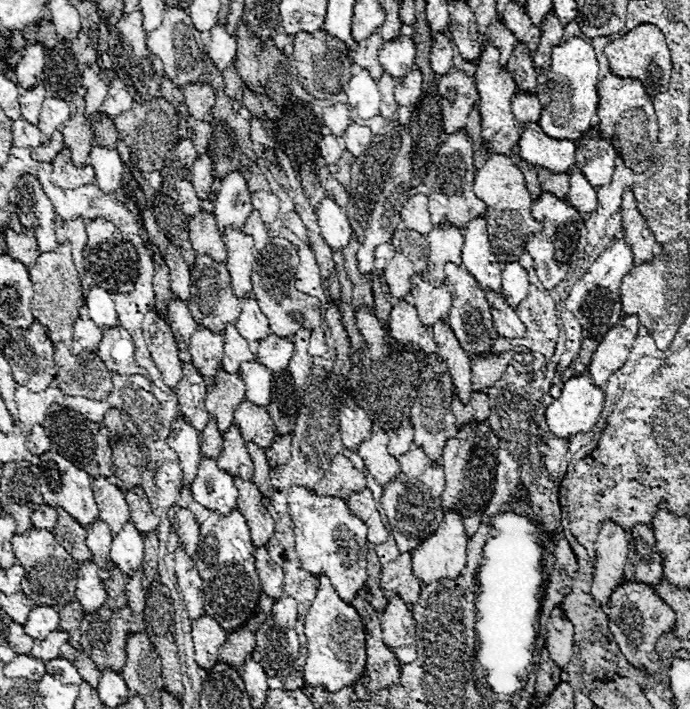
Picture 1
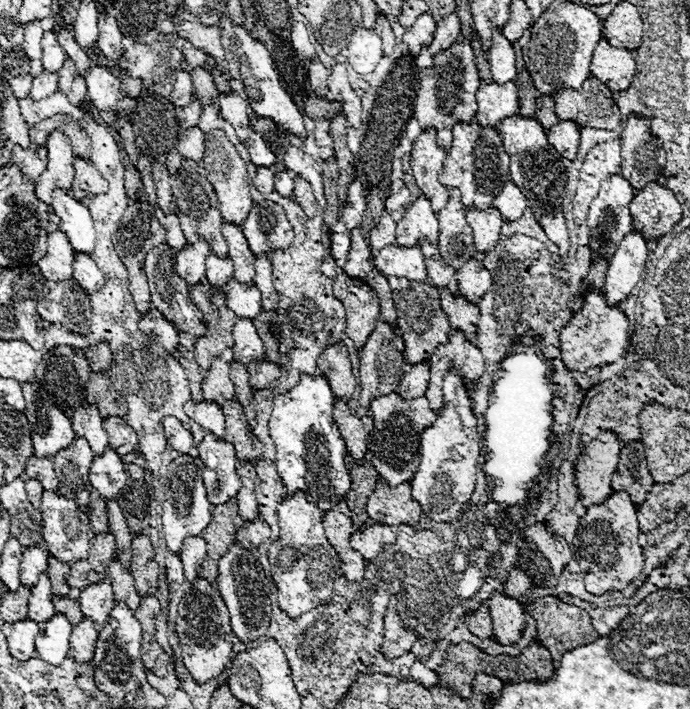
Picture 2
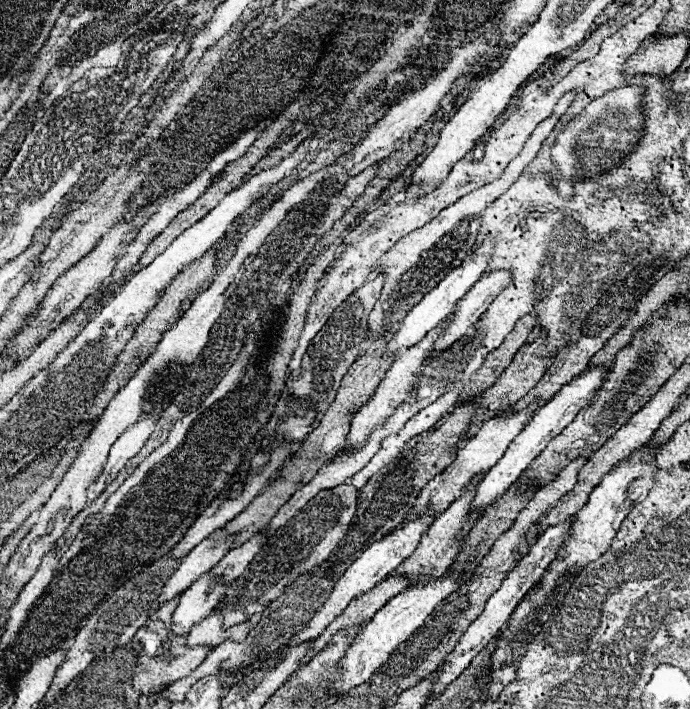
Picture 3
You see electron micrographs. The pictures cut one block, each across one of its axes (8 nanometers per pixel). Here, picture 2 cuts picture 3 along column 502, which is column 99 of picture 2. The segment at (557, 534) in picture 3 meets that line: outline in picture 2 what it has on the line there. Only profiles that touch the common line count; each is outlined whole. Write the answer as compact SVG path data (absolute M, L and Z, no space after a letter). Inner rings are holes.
M96 582L80 590L78 604L82 608L82 614L86 618L92 618L98 626L104 626L104 622L110 616L110 610L114 608L114 594L110 582Z

